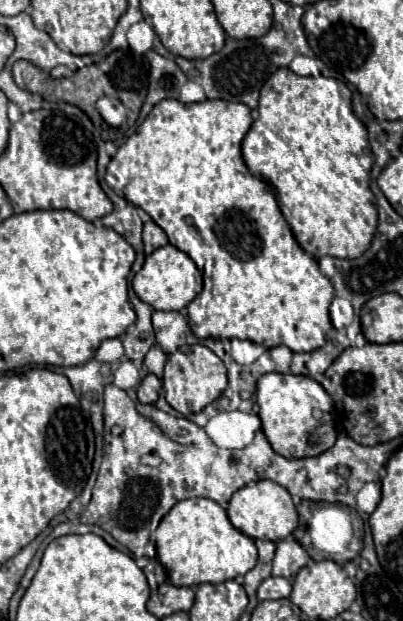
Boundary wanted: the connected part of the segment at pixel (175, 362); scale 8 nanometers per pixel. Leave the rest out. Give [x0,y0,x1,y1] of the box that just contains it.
[162,344,228,416]

